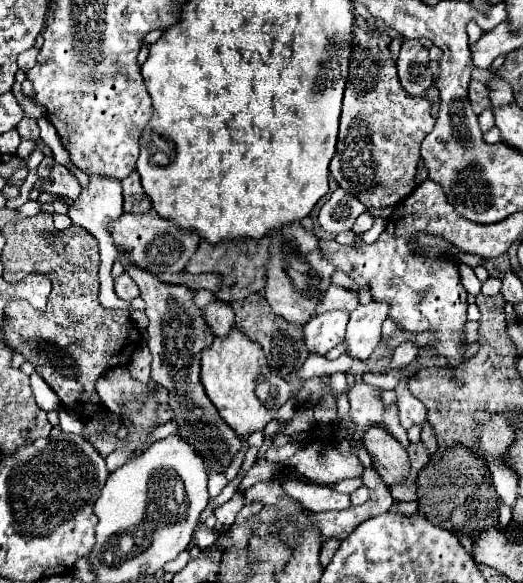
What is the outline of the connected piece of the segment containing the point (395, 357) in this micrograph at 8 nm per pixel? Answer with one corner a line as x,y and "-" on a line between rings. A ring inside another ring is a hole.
403,343
403,345
399,345
395,351
393,351
393,355
391,355
391,363
389,363
389,369
403,369
403,367
407,367
409,363
413,363
415,361
415,357
417,357
417,345
411,345
411,343

